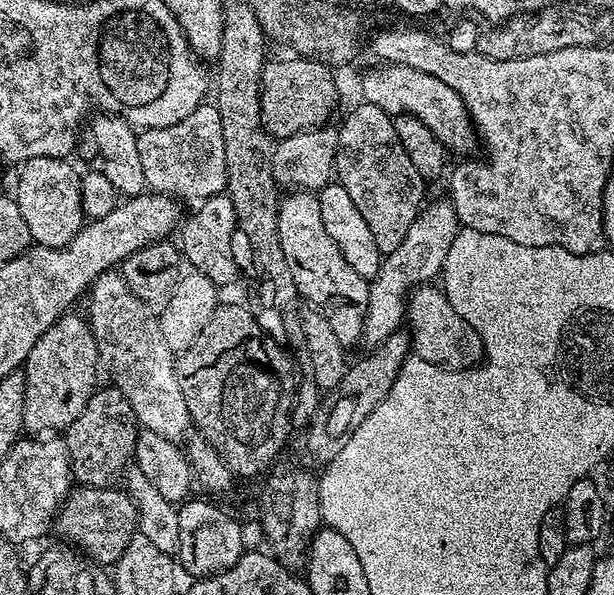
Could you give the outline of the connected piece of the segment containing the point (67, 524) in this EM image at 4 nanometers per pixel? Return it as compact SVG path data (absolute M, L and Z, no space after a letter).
M77 486L69 491L54 520L54 531L61 535L79 554L101 567L111 568L126 553L134 534L134 511L131 506L112 507L108 487Z

